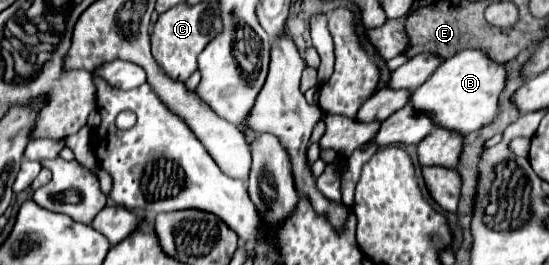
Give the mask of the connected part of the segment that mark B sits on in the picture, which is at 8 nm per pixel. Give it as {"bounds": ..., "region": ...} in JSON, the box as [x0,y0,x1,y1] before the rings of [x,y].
{"bounds":[412,48,506,134],"region":[[[468,48],[456,52],[444,60],[438,70],[412,92],[412,106],[420,112],[430,114],[438,126],[470,134],[482,126],[488,126],[498,116],[498,98],[506,86],[506,66],[490,60],[480,48]]]}

